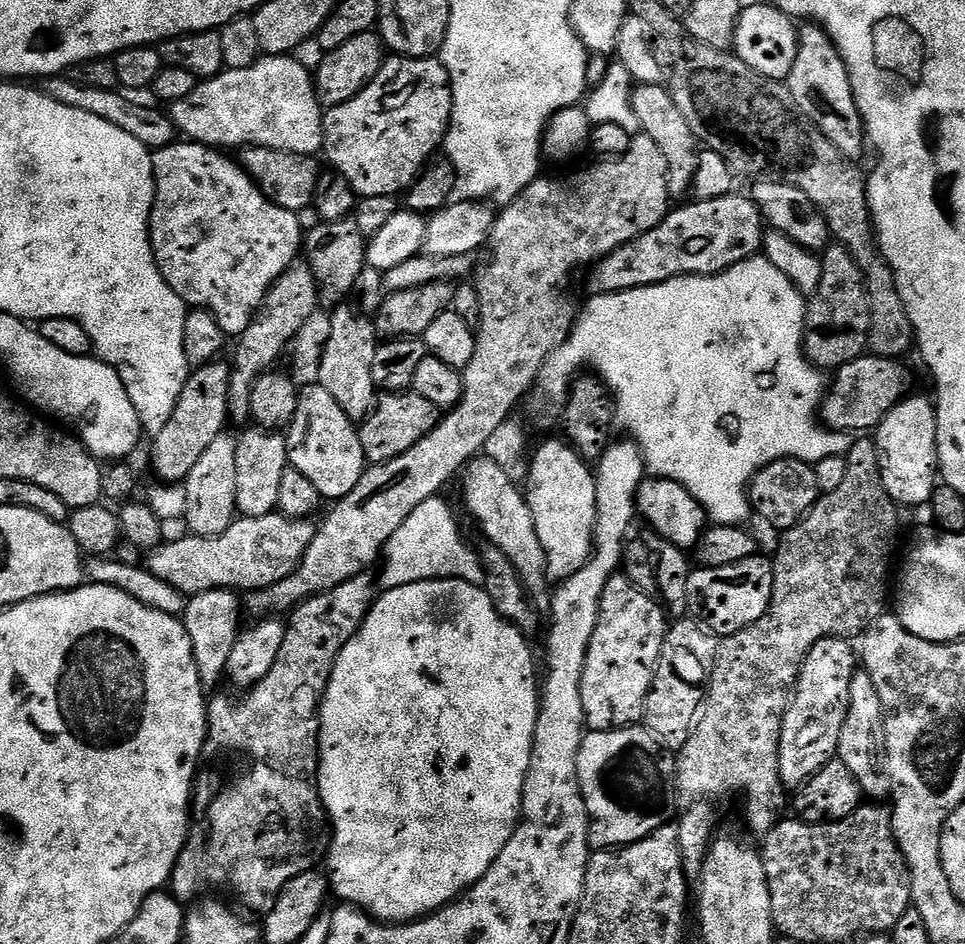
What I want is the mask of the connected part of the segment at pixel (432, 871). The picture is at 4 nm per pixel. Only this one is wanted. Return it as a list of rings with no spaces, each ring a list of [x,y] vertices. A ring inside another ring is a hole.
[[[427,580],[426,582],[414,582],[410,586],[398,586],[381,591],[377,595],[368,616],[362,622],[362,626],[346,642],[346,646],[338,654],[336,665],[332,671],[330,682],[324,691],[324,701],[320,704],[320,769],[318,770],[318,786],[320,797],[324,803],[324,809],[328,812],[330,821],[330,847],[326,857],[326,875],[330,881],[330,888],[333,893],[341,896],[343,903],[348,906],[361,908],[368,913],[373,920],[379,920],[386,924],[406,924],[418,920],[422,916],[429,916],[431,912],[437,912],[439,908],[445,908],[454,900],[460,899],[469,888],[473,888],[480,879],[490,870],[494,858],[502,854],[506,842],[514,834],[517,824],[520,822],[524,806],[524,783],[530,766],[530,754],[534,742],[534,726],[536,716],[540,713],[541,693],[538,691],[538,676],[536,680],[536,664],[532,661],[532,652],[528,649],[529,641],[521,634],[516,627],[508,624],[496,612],[496,605],[492,603],[487,592],[478,584],[462,582],[461,580]]]

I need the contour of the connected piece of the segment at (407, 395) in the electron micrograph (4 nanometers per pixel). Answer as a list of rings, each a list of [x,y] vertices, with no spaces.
[[[414,391],[381,395],[376,401],[376,409],[358,428],[365,461],[369,465],[385,464],[406,454],[406,450],[410,450],[423,436],[428,436],[430,430],[434,430],[441,415],[441,409],[436,408],[434,402],[426,402],[426,398]]]

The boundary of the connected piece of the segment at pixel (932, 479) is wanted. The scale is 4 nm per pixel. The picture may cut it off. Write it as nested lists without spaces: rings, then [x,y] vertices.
[[[909,394],[899,404],[895,404],[874,432],[882,482],[890,498],[905,509],[912,508],[915,504],[927,505],[931,501],[938,487],[940,471],[936,405],[929,397],[927,400],[924,396],[916,395]]]

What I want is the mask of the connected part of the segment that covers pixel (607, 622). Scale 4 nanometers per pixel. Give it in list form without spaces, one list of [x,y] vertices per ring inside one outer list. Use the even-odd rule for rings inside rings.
[[[617,574],[606,582],[598,626],[594,626],[594,638],[590,638],[586,666],[582,670],[582,710],[585,725],[591,731],[631,728],[643,721],[644,703],[652,689],[669,627],[665,609],[653,597],[638,590],[627,576]]]

